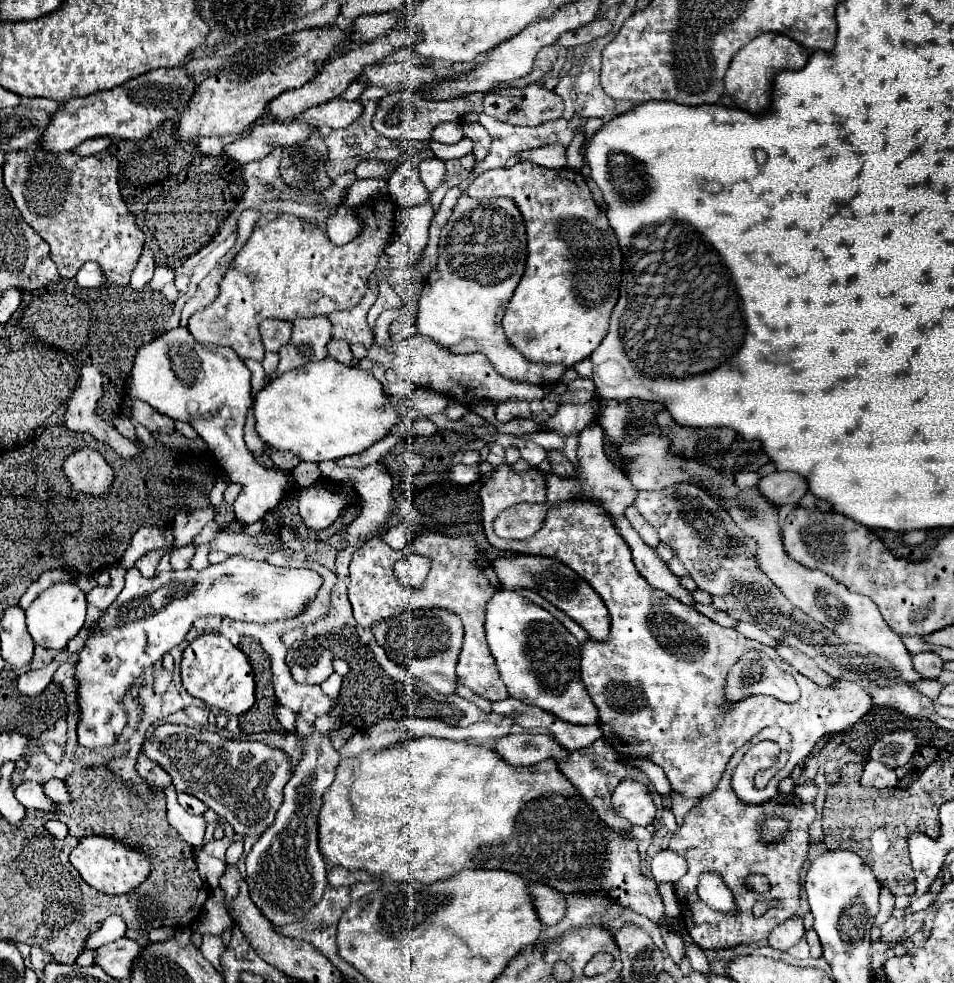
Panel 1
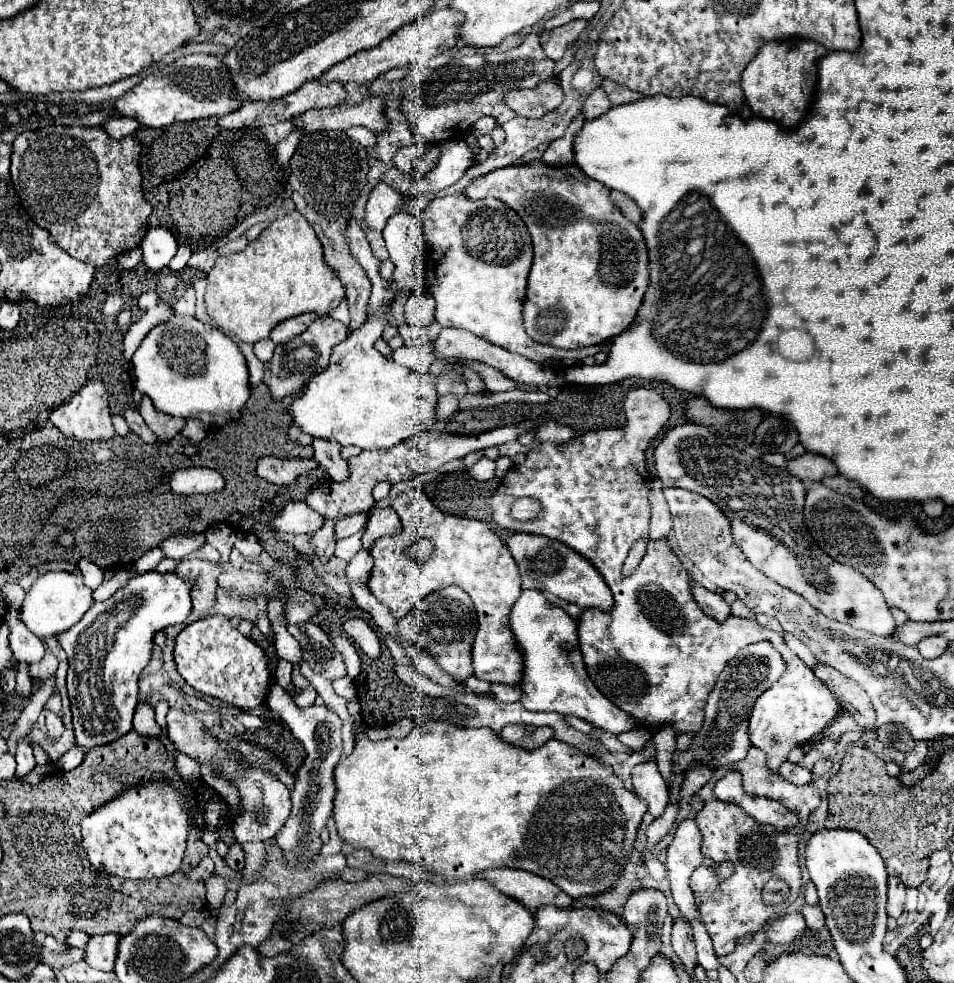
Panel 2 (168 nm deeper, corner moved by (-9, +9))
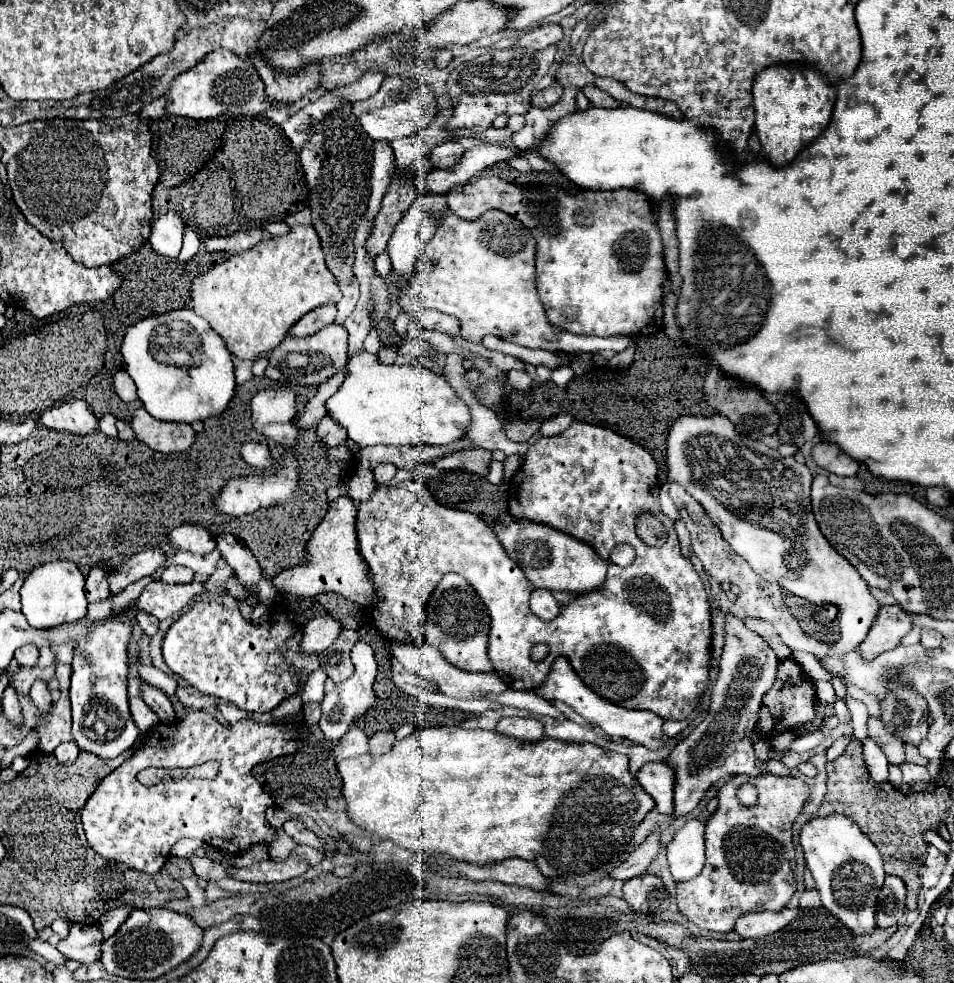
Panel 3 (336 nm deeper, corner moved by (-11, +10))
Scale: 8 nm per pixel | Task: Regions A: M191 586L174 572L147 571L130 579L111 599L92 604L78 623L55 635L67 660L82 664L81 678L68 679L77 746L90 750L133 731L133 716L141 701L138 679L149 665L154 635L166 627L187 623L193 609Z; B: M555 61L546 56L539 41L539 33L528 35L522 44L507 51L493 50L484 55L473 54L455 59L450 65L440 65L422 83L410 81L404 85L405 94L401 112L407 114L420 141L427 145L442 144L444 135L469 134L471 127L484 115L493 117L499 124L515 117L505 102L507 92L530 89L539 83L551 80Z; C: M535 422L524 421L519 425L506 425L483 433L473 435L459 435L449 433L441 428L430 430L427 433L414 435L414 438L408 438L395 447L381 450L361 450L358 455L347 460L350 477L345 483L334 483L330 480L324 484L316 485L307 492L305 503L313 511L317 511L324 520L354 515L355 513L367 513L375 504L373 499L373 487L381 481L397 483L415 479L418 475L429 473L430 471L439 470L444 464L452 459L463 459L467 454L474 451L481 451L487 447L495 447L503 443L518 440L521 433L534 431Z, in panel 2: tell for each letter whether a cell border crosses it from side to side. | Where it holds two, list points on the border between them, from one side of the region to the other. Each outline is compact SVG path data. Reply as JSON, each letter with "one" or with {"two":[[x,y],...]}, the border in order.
{"A":"one","B":"one","C":"one"}

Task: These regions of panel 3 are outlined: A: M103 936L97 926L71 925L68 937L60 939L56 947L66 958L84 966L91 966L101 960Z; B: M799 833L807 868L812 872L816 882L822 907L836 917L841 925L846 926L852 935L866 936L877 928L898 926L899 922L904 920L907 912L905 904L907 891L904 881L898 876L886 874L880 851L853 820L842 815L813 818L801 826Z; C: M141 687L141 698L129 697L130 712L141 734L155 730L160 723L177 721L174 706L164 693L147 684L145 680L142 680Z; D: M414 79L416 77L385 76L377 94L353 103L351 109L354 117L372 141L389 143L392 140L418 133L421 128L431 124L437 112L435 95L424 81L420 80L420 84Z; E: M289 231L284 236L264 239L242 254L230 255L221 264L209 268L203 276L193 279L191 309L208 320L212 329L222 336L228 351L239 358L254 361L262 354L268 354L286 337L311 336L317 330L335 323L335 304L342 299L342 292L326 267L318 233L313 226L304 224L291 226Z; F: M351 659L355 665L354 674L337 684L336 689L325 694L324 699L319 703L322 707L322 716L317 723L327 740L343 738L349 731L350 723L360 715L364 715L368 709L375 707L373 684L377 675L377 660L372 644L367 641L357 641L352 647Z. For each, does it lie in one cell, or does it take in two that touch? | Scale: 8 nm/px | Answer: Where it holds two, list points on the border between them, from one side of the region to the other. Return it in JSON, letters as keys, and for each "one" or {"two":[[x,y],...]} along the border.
{"A":"one","B":{"two":[[887,875],[879,890],[875,907],[877,927]]},"C":{"two":[[141,697],[152,710],[161,722]]},"D":"one","E":{"two":[[334,305],[328,303],[307,311],[287,331],[287,336]]},"F":"one"}

